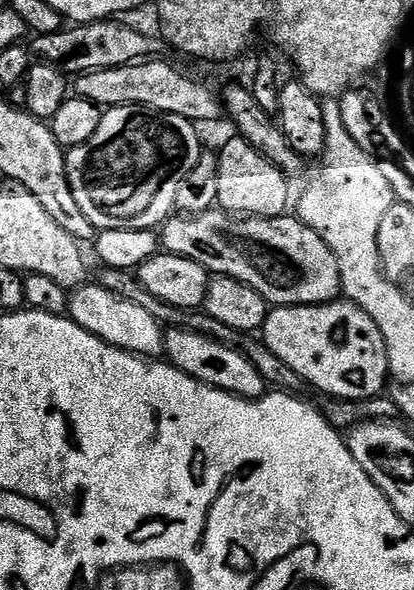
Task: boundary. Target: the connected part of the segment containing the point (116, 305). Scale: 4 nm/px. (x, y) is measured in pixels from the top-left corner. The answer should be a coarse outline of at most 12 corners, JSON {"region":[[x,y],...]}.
{"region":[[84,283],[69,316],[85,331],[148,359],[165,329],[145,307]]}

